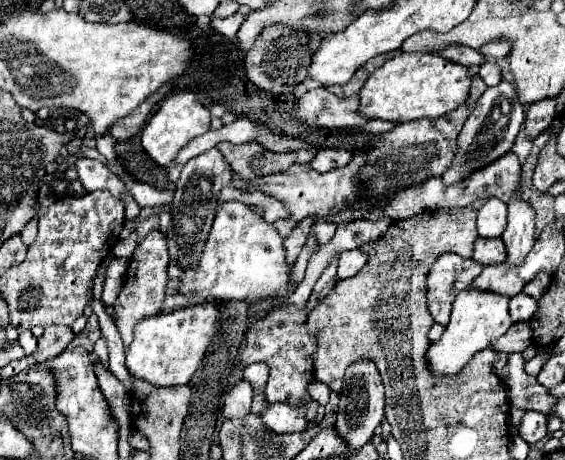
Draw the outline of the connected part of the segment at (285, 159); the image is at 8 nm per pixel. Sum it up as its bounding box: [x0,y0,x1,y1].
[218,142,296,180]

